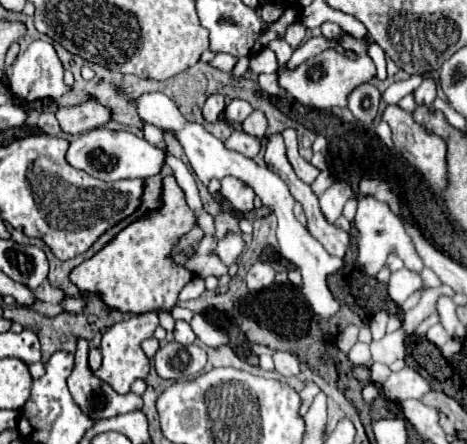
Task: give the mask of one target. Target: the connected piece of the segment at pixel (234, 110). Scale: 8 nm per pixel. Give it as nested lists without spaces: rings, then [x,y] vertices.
[[[234,99],[234,101],[226,107],[226,111],[224,111],[224,119],[226,119],[228,123],[242,123],[252,111],[254,111],[254,109],[252,109],[252,105],[250,105],[248,101]]]

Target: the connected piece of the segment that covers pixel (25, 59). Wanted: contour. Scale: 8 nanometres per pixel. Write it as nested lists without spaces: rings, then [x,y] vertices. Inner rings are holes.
[[[38,39],[18,55],[8,83],[10,91],[26,101],[58,99],[71,90],[70,86],[64,85],[62,75],[64,69],[54,47]]]

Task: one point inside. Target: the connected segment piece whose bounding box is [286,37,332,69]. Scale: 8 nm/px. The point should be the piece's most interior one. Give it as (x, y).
(316, 45)

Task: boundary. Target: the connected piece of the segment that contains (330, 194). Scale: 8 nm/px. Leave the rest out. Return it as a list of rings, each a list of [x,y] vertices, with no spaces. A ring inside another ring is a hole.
[[[336,181],[332,183],[322,195],[320,195],[320,209],[324,213],[324,217],[330,223],[336,223],[336,219],[342,215],[344,203],[354,197],[352,189],[348,189],[348,185],[344,185],[344,181]]]

